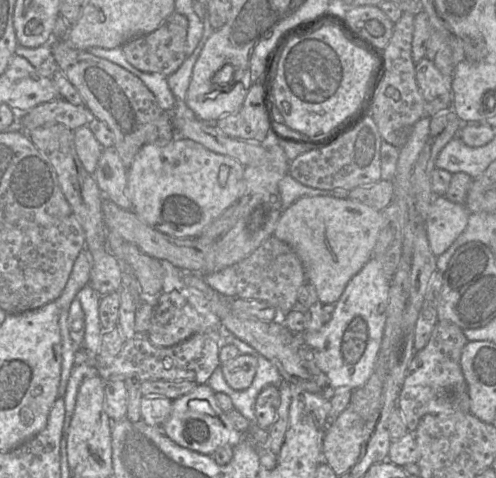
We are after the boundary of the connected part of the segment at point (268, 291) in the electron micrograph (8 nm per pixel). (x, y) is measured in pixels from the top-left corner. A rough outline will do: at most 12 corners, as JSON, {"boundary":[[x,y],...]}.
{"boundary":[[274,235],[235,265],[236,297],[280,317],[307,281],[294,250]]}

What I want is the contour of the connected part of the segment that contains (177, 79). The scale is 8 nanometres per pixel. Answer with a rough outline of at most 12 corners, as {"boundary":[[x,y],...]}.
{"boundary":[[205,13],[203,34],[194,52],[167,77],[176,100],[185,100],[196,63],[214,32]]}

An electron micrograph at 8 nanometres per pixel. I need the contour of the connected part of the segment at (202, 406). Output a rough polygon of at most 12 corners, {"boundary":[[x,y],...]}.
{"boundary":[[208,383],[172,400],[162,429],[178,445],[212,455],[238,431]]}

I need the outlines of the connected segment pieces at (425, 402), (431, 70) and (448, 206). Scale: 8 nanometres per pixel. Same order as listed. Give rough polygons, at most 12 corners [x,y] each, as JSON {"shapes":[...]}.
{"shapes":[[[438,320],[415,352],[398,407],[426,414],[470,412],[460,358],[468,340]],[[426,57],[416,80],[426,102],[451,93],[452,76]],[[435,196],[425,219],[429,247],[444,253],[465,230],[463,204]]]}

